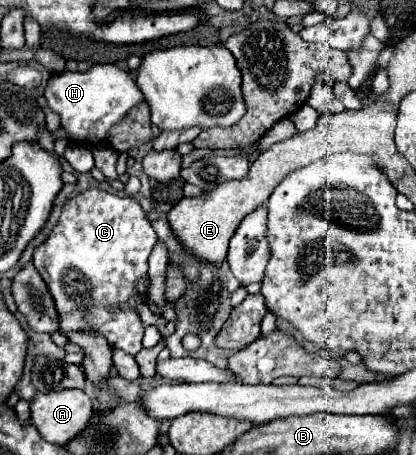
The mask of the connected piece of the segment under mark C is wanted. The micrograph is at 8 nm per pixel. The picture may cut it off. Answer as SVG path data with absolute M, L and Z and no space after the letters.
M90 188L78 194L76 198L68 200L48 240L34 250L34 266L44 278L58 310L60 334L76 330L96 332L104 336L112 348L120 348L136 356L142 350L144 336L144 324L136 310L138 304L144 304L144 296L140 296L138 282L148 276L148 258L156 242L158 236L152 224L146 220L142 208L132 196L118 196L98 188Z

